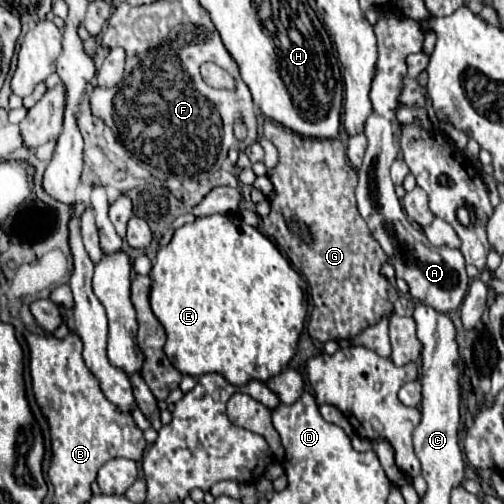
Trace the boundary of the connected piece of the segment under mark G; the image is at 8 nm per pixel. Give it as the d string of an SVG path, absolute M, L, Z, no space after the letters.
M272 120L264 122L264 138L278 148L280 160L274 170L268 170L268 178L274 184L274 200L270 202L270 214L262 218L262 226L310 284L314 310L310 314L308 334L320 342L352 340L362 330L374 326L382 316L392 314L392 304L398 300L398 290L380 274L380 268L388 256L372 238L364 218L358 214L354 198L358 176L346 160L346 148L340 140L306 138Z

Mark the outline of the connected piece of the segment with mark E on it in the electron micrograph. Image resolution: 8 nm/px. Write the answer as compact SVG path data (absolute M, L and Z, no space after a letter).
M204 216L204 218L196 218L192 224L184 224L182 228L178 228L174 232L174 238L168 246L158 250L156 256L156 264L152 266L150 272L152 288L150 288L150 308L154 312L154 316L158 318L158 322L164 326L166 330L166 346L164 352L170 358L170 362L188 376L202 376L208 372L218 372L222 374L230 384L234 386L244 386L250 380L270 380L274 376L280 374L282 366L290 362L290 358L294 356L300 332L304 328L304 320L306 320L306 282L302 280L302 276L288 264L288 260L280 254L280 250L274 246L274 242L270 238L266 238L258 228L252 228L248 224L244 224L238 216Z

